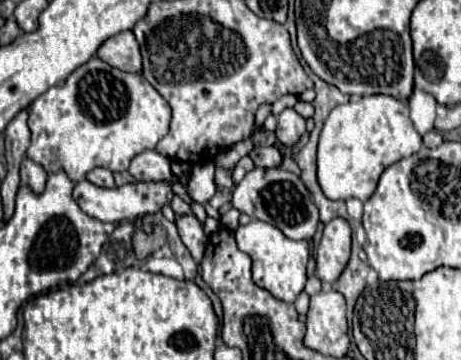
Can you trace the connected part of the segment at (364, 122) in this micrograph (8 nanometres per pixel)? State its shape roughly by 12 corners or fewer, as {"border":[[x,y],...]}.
{"border":[[408,103],[338,105],[318,141],[328,199],[368,201],[422,137]]}

